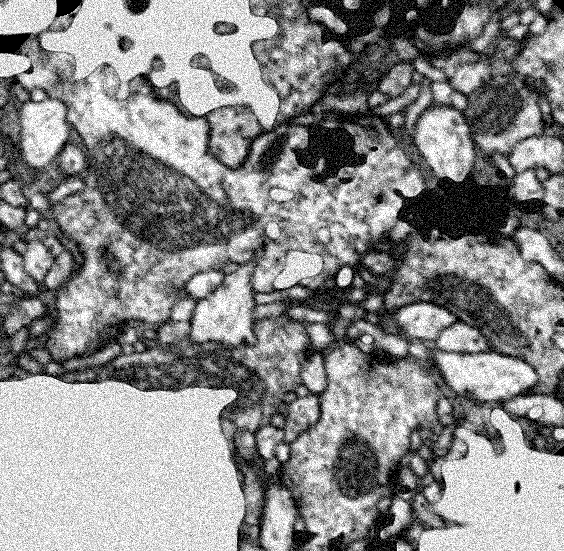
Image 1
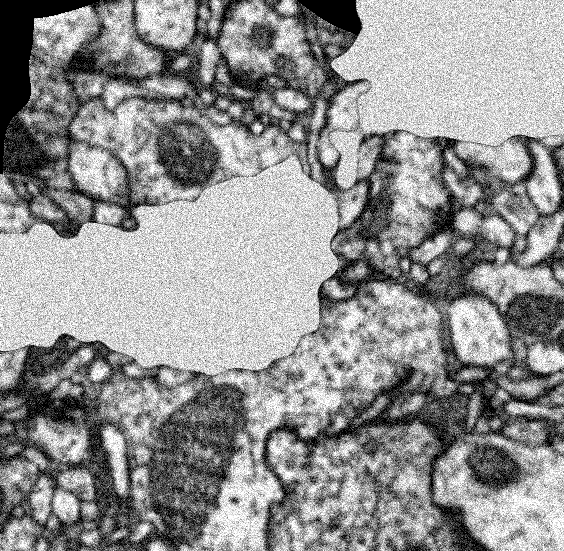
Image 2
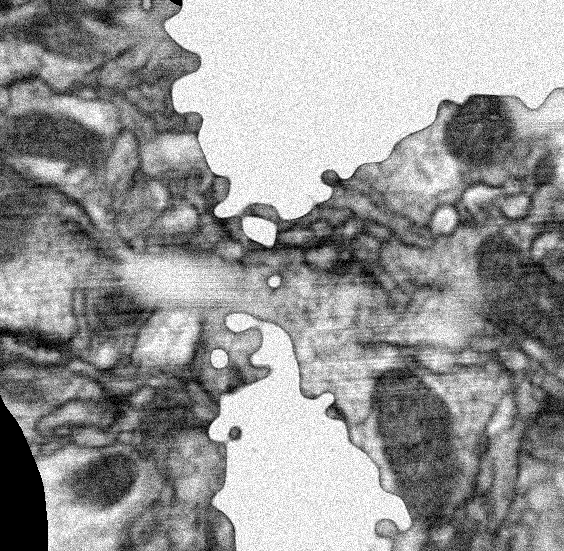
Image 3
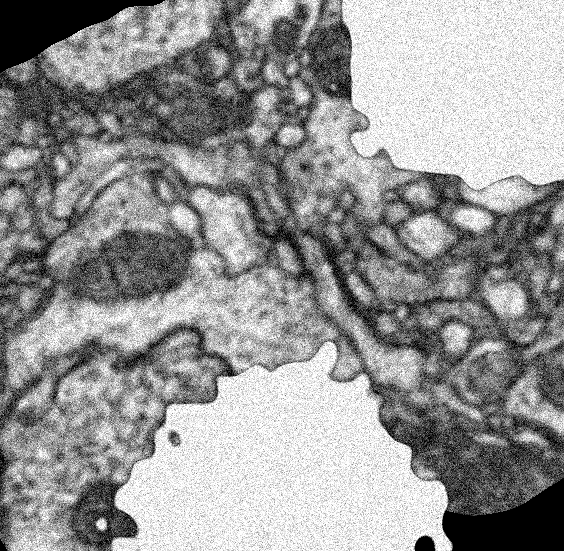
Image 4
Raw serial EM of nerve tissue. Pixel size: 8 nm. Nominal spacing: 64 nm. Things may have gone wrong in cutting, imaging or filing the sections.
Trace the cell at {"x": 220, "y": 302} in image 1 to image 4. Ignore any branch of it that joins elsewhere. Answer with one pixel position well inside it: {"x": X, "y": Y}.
{"x": 230, "y": 227}

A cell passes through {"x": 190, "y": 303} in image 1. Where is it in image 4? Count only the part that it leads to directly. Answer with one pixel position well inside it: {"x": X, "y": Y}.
{"x": 165, "y": 191}

